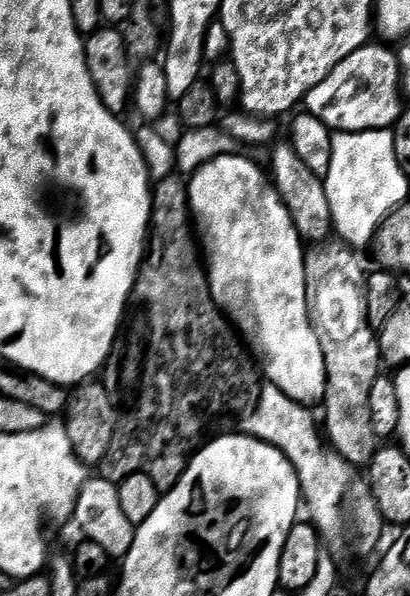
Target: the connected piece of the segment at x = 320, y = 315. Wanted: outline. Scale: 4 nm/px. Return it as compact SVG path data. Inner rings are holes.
M329 238L322 243L314 243L312 247L306 251L305 254L305 281L307 282L307 306L309 307L309 317L313 323L313 328L317 331L319 342L323 346L323 362L327 370L327 390L325 391L325 398L323 401L323 409L325 408L325 424L323 420L323 432L327 437L328 443L331 445L332 451L341 456L349 465L367 466L373 461L373 456L376 454L379 447L379 437L375 434L375 430L371 426L371 386L375 386L375 378L382 375L383 361L381 359L381 351L377 345L377 332L369 324L369 315L367 314L367 302L365 301L365 281L367 279L366 273L360 272L359 269L353 265L354 253L340 239Z

